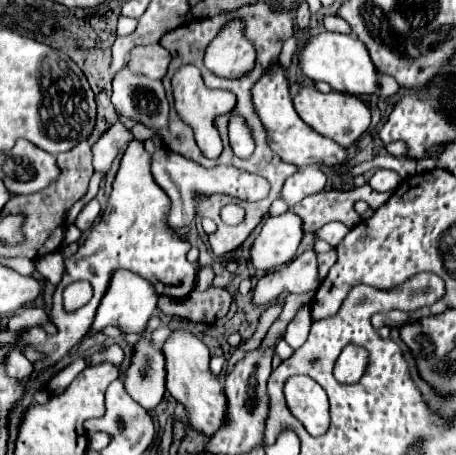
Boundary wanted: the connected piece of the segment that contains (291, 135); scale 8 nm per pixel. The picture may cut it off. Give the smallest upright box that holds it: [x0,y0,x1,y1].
[252,63,346,167]

